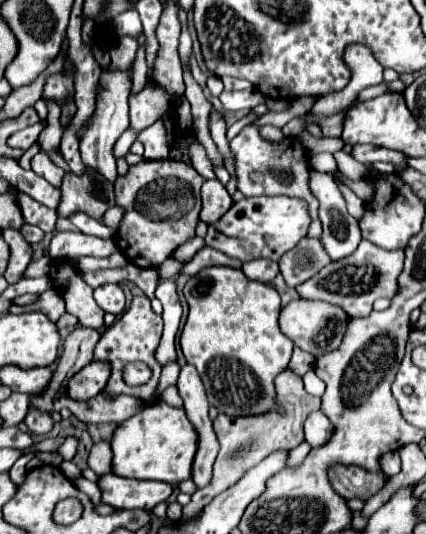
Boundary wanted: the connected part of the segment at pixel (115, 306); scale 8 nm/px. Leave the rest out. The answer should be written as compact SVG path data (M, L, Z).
M114 283L94 289L94 299L104 311L114 313L114 315L120 315L124 311L124 307L126 307L124 291L120 289L120 285L114 285Z

